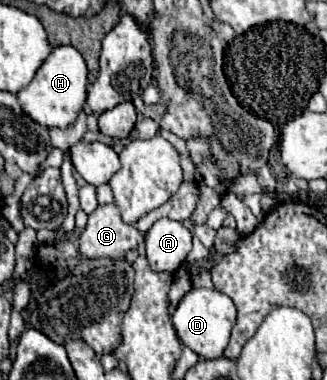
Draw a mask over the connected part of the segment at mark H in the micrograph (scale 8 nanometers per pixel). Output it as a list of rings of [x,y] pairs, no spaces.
[[[58,46],[50,52],[50,56],[44,60],[44,64],[38,68],[34,80],[24,86],[18,92],[18,102],[22,110],[38,124],[42,126],[56,126],[56,128],[66,128],[76,120],[80,114],[84,100],[86,100],[86,62],[82,54],[74,46]]]

